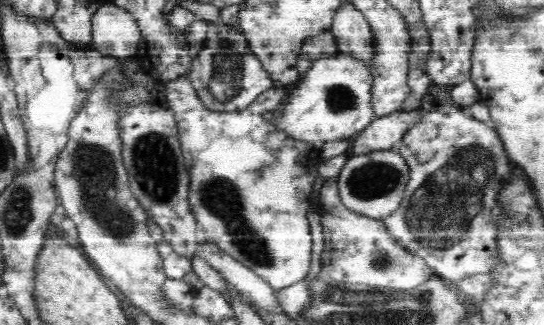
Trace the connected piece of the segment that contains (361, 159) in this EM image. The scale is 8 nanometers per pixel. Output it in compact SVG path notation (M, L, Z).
M400 150L373 151L367 154L350 154L344 169L337 177L340 200L352 211L366 217L380 220L392 215L408 194L410 168Z

